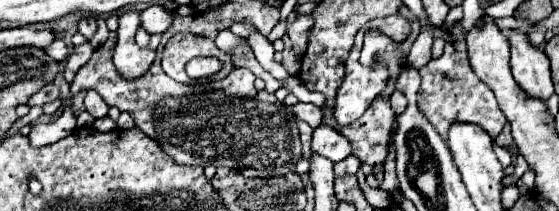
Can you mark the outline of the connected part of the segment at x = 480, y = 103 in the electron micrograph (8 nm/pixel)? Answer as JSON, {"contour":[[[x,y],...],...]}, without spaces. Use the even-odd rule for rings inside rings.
{"contour":[[[461,20],[449,28],[441,58],[429,60],[427,66],[419,68],[419,74],[421,74],[421,88],[419,88],[419,100],[417,100],[419,110],[437,128],[437,132],[443,134],[443,140],[447,140],[447,128],[453,124],[453,120],[477,124],[485,132],[489,132],[491,138],[497,138],[497,134],[503,130],[505,116],[499,110],[493,92],[475,76],[475,72],[469,66]]]}

